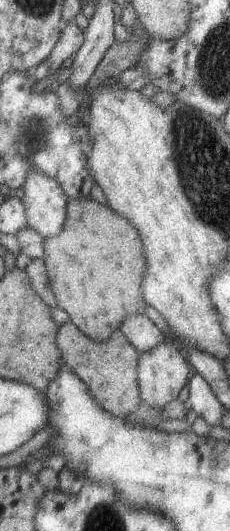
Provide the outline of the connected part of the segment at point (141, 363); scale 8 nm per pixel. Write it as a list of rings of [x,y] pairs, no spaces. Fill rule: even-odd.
[[[169,340],[152,349],[139,352],[136,360],[136,379],[141,401],[150,407],[161,408],[177,399],[179,390],[188,383],[191,368],[183,357],[182,350]]]

